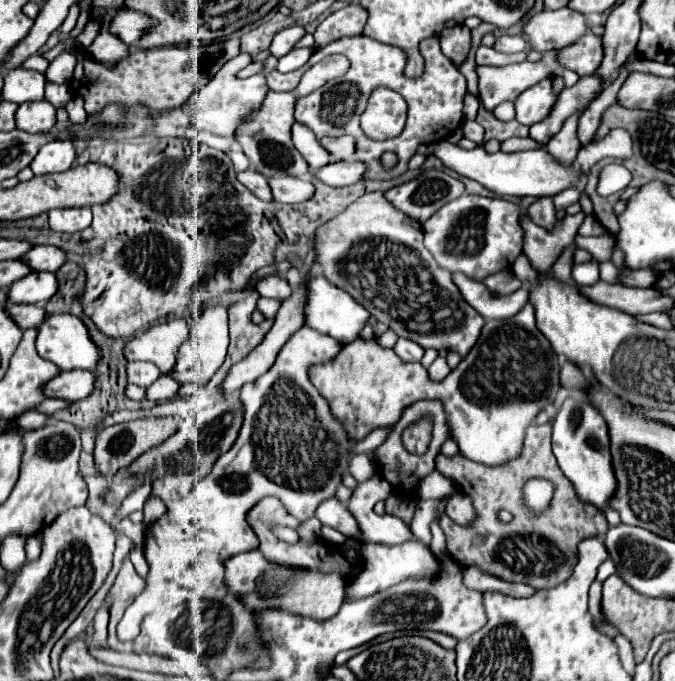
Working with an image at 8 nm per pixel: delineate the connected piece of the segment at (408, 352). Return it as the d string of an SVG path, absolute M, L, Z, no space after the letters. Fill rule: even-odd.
M399 338L393 350L405 362L419 362L423 358L423 352L425 352L417 342L407 340L407 338Z

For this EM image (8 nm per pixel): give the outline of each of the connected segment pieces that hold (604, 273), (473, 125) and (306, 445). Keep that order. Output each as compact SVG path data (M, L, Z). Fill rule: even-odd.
M601 264L601 280L611 282L611 284L621 284L617 280L617 276L619 276L619 272L617 272L617 268L613 264Z
M473 120L463 122L463 134L465 134L465 138L469 138L469 140L473 140L477 144L483 142L483 128Z
M303 326L281 348L271 370L241 388L245 420L233 448L215 462L211 474L201 478L187 498L167 504L167 514L147 530L147 588L125 610L117 626L121 642L135 640L143 616L157 606L183 604L191 598L195 566L207 570L211 578L221 578L227 558L259 546L259 538L247 522L247 512L261 498L279 498L289 514L305 522L315 516L321 500L335 496L349 464L353 440L347 438L345 426L331 416L327 400L311 384L309 368L333 360L341 348L337 340ZM185 552L193 558L191 566L185 564Z

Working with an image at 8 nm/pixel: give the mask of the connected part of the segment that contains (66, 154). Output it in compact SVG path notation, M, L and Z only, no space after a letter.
M57 140L39 150L35 160L31 162L31 170L35 176L53 174L53 172L65 172L73 166L75 160L75 148L69 140Z

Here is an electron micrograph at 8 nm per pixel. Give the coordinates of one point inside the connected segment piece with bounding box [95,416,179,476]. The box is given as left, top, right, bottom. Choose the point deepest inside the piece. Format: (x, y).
(116, 446)

